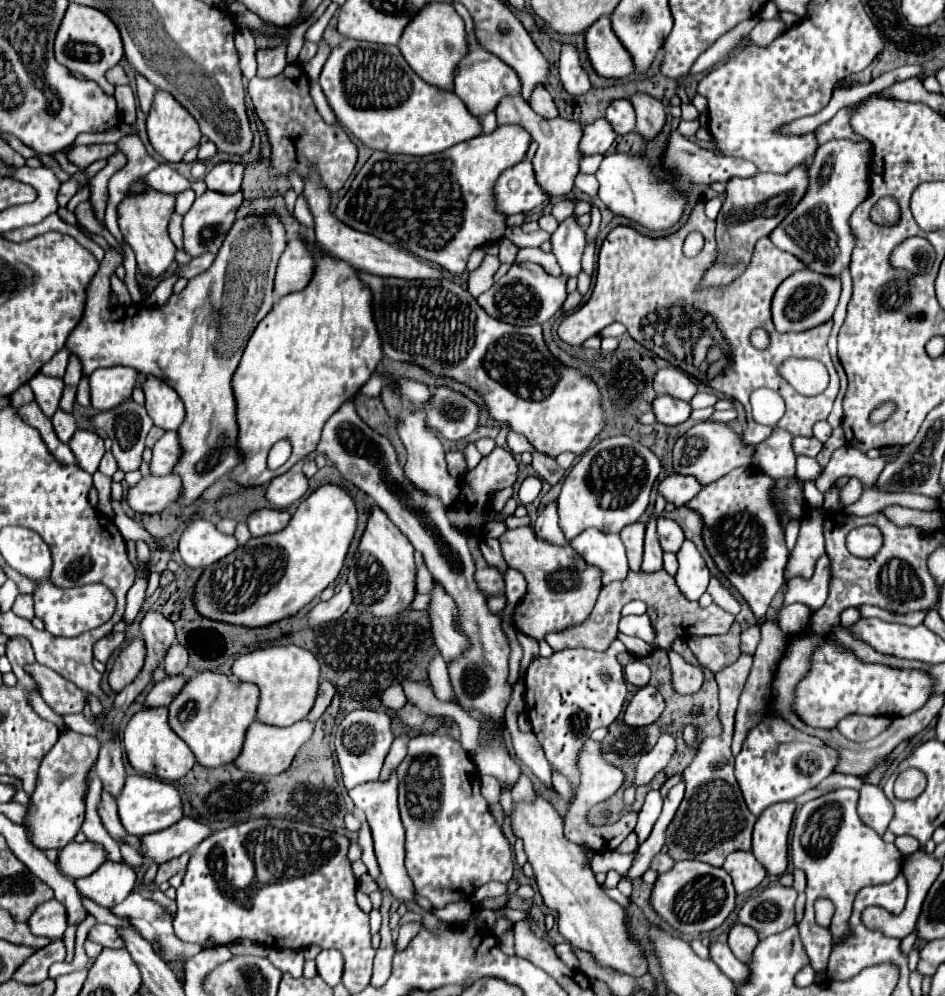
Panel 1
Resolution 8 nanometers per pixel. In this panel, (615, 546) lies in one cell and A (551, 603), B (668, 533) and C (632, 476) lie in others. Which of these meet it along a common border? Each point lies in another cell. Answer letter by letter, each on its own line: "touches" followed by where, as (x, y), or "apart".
A: touches (577, 553)
B: apart
C: touches (594, 527)

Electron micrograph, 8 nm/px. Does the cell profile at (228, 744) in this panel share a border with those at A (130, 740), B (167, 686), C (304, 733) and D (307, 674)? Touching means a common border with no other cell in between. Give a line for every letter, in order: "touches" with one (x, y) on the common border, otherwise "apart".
A: touches (179, 736)
B: touches (178, 691)
C: touches (243, 741)
D: touches (258, 691)

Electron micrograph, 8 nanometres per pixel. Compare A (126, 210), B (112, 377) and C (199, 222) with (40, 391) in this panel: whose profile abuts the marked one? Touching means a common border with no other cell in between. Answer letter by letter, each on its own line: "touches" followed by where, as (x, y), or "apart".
A: apart
B: apart
C: apart

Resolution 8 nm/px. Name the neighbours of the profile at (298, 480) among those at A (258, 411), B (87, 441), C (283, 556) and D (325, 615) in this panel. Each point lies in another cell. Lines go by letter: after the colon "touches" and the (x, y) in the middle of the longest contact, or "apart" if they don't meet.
A: touches (283, 473)
B: apart
C: touches (301, 498)
D: apart

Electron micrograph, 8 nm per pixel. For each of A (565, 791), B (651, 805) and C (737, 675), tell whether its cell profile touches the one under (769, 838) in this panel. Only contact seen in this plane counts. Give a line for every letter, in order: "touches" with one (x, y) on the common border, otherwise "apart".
A: apart
B: apart
C: touches (752, 833)

